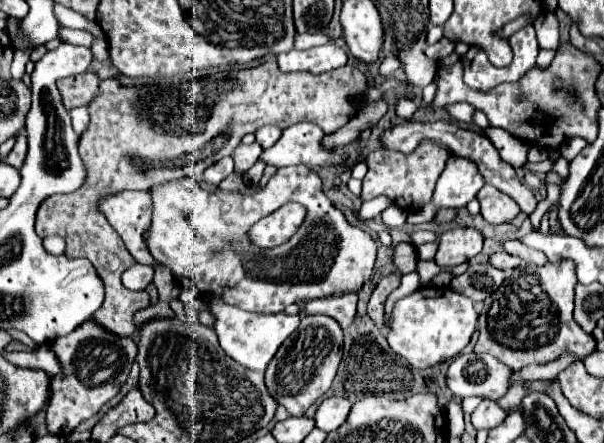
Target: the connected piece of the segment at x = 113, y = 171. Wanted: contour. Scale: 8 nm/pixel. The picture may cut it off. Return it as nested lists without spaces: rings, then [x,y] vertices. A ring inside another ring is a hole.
[[[267,61],[253,69],[239,69],[239,71],[219,71],[205,77],[191,77],[181,79],[171,85],[149,85],[149,87],[123,87],[117,79],[105,79],[99,85],[99,95],[89,105],[91,109],[91,123],[87,131],[79,139],[79,155],[85,165],[87,177],[85,183],[69,193],[69,195],[53,195],[45,199],[37,211],[35,229],[39,237],[59,235],[67,241],[67,257],[85,257],[93,263],[97,273],[105,283],[105,301],[93,315],[93,321],[105,325],[117,335],[133,335],[137,325],[133,321],[139,309],[149,307],[149,293],[147,291],[131,291],[121,283],[123,271],[127,271],[135,259],[123,245],[119,233],[109,225],[109,221],[97,211],[97,201],[103,195],[115,193],[117,187],[123,189],[151,189],[165,181],[177,181],[181,177],[193,177],[195,181],[201,179],[203,171],[211,167],[221,157],[233,153],[233,149],[241,143],[247,133],[255,133],[261,125],[277,125],[279,129],[287,129],[295,123],[309,121],[319,125],[325,133],[333,133],[343,127],[355,113],[353,97],[361,97],[365,93],[367,79],[361,71],[353,65],[345,65],[333,69],[329,73],[313,75],[313,73],[281,73],[275,61]]]

